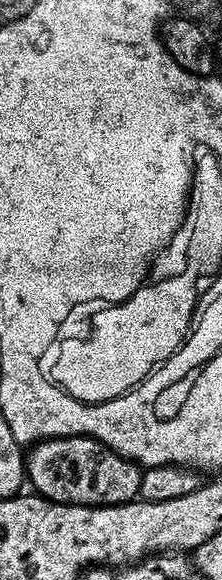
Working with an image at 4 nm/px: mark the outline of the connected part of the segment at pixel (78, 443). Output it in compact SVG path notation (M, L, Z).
M85 435L45 439L34 444L25 455L25 475L35 486L32 487L34 494L52 499L54 503L78 503L81 507L112 507L132 502L141 489L143 472L138 463Z

